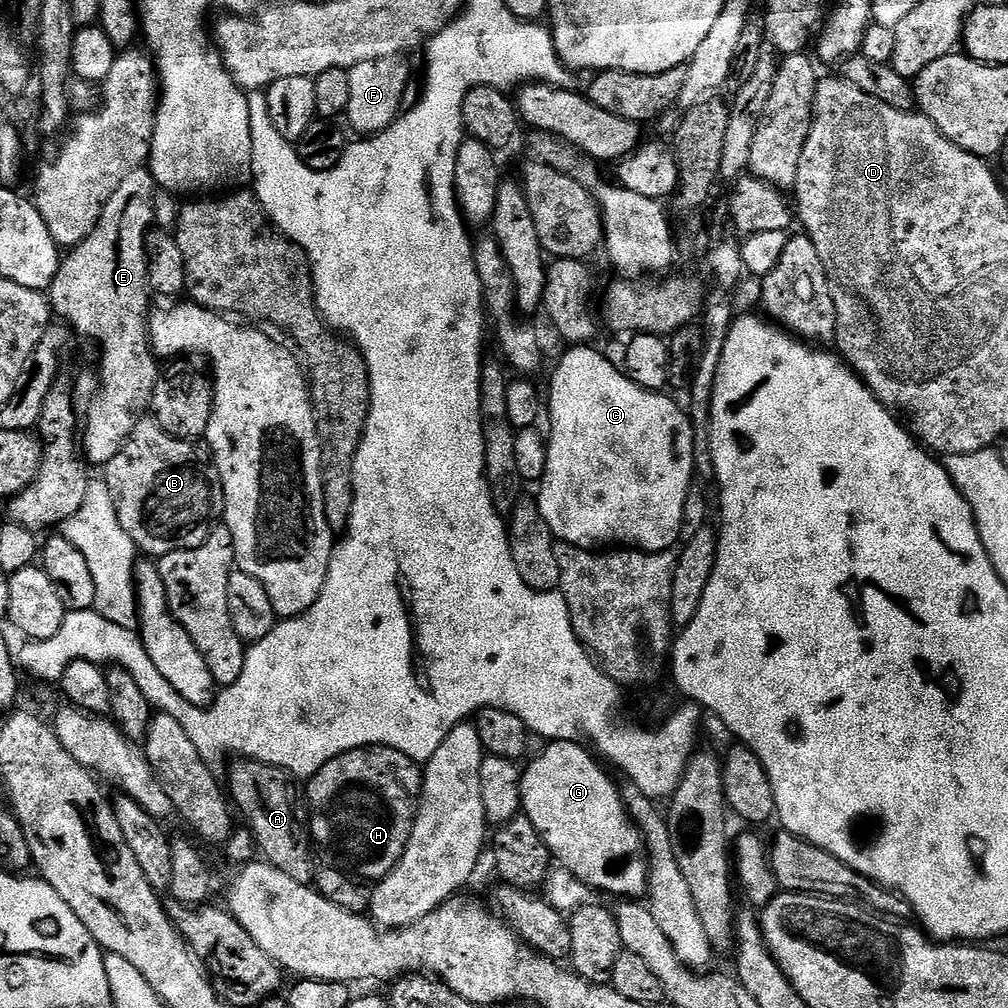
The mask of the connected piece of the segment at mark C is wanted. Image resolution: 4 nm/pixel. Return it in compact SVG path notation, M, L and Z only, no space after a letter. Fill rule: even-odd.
M572 346L567 350L568 353L561 358L560 361L556 364L556 373L552 376L552 397L547 397L546 408L552 411L552 433L549 431L547 433L546 439L550 445L550 455L546 458L546 474L543 476L540 481L538 481L538 488L540 488L540 496L538 495L538 503L540 505L540 513L542 518L546 518L546 526L550 526L553 536L556 537L557 541L563 542L565 544L572 544L576 548L586 548L589 550L608 550L613 546L619 546L624 550L635 550L637 552L666 552L669 551L675 545L679 538L679 527L682 525L682 514L683 507L686 505L686 498L688 493L693 490L694 483L692 483L692 476L694 477L694 469L696 463L694 462L694 434L692 433L692 422L687 411L684 412L671 400L670 397L664 396L663 391L651 392L649 388L643 388L638 386L636 383L630 379L619 367L616 368L603 356L600 352L595 352L595 347L592 346Z

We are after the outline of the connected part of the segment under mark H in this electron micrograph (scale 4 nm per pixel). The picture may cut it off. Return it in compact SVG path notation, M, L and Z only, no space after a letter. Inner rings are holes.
M373 746L355 748L322 766L307 781L306 807L310 817L310 836L317 849L325 848L337 865L364 882L379 882L396 868L410 834L414 830L416 809L420 798L422 768L416 761L393 748Z

